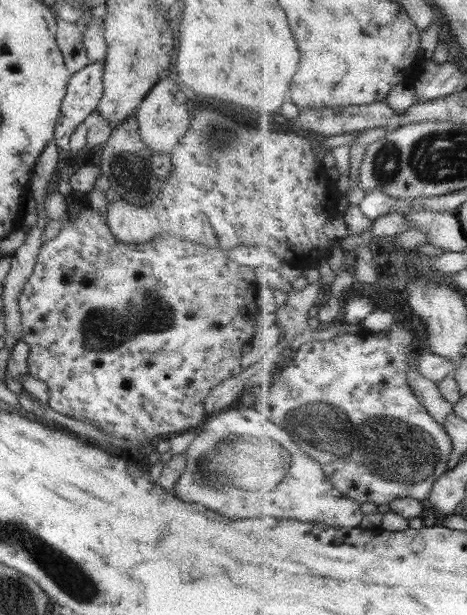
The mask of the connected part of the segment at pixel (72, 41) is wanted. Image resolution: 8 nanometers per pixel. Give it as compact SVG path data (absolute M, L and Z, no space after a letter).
M58 18L56 39L58 47L61 49L65 66L76 73L90 63L82 39L82 30L78 23L68 22Z

